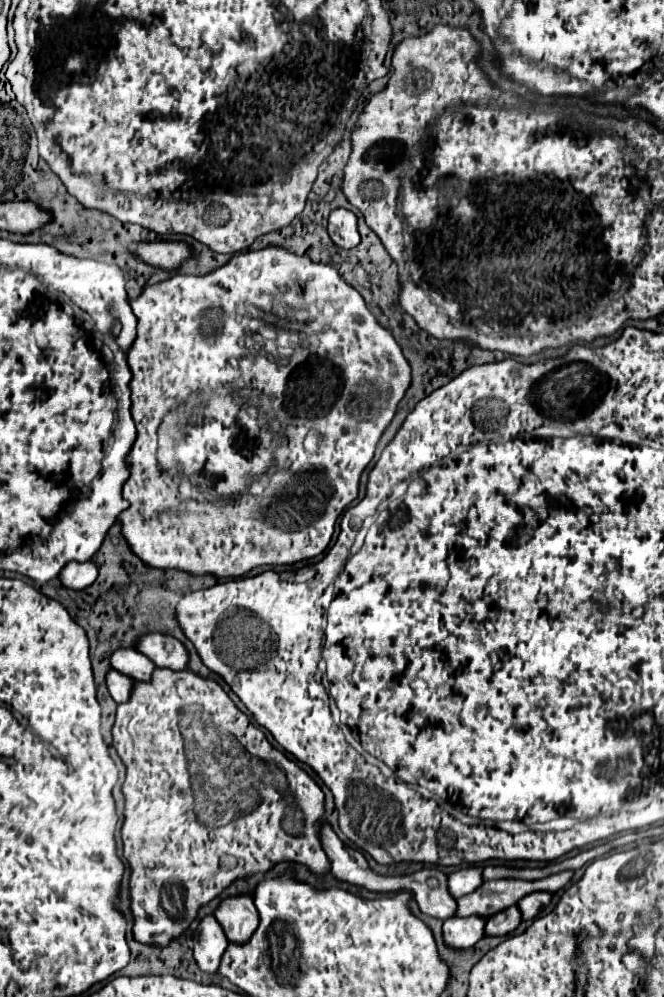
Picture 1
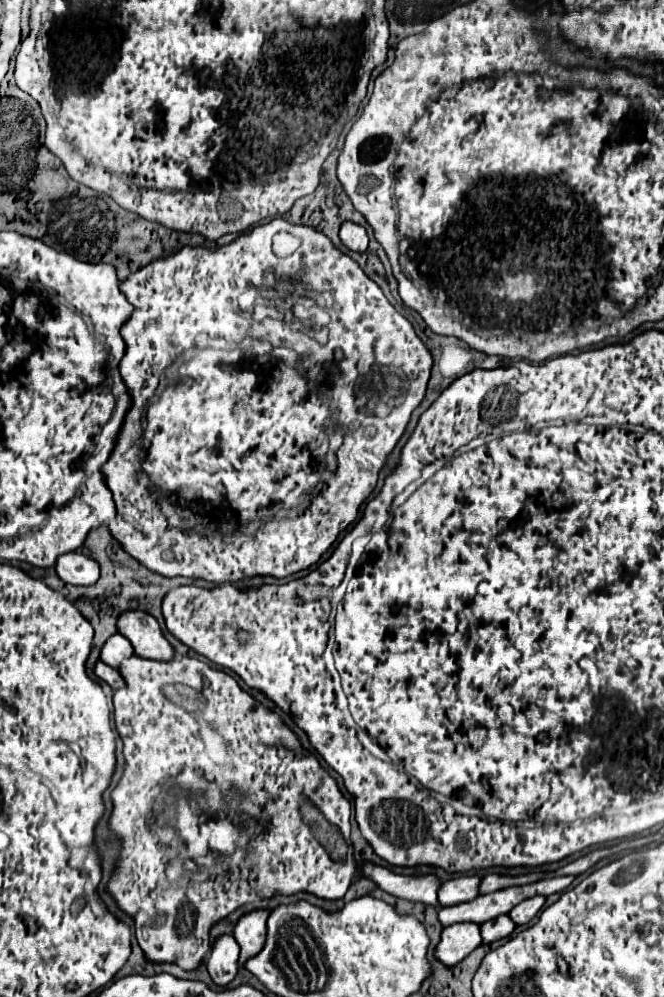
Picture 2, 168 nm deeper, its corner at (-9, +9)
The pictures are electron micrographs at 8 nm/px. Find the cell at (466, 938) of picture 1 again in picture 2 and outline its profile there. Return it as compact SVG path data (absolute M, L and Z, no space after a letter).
M455 923L441 931L441 941L435 947L435 959L441 961L445 967L455 967L479 945L481 945L479 925Z

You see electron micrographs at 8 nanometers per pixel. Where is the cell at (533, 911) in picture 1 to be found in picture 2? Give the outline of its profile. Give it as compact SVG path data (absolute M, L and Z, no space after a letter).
M533 897L533 899L529 899L529 901L523 901L523 903L519 903L519 905L509 913L509 917L511 917L513 923L525 925L525 923L529 923L529 921L537 915L537 911L543 907L543 903L545 903L543 897Z

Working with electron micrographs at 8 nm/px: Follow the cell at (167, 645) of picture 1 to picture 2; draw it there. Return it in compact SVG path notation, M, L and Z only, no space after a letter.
M123 611L117 617L117 633L129 639L139 657L157 661L173 659L173 647L167 643L159 623L145 611Z

